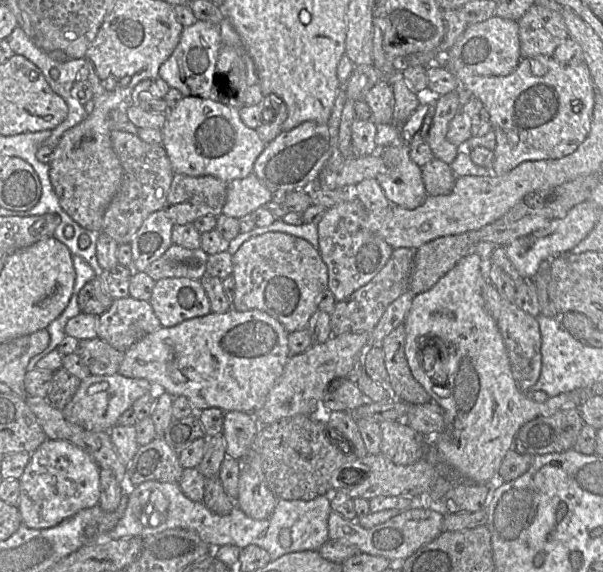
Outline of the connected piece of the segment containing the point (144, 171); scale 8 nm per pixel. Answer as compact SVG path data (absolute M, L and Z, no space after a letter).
M111 130L111 142L123 167L121 186L107 207L101 232L114 239L117 244L129 244L144 220L153 212L164 208L174 172L162 145L151 145L142 141L138 135L124 131Z

